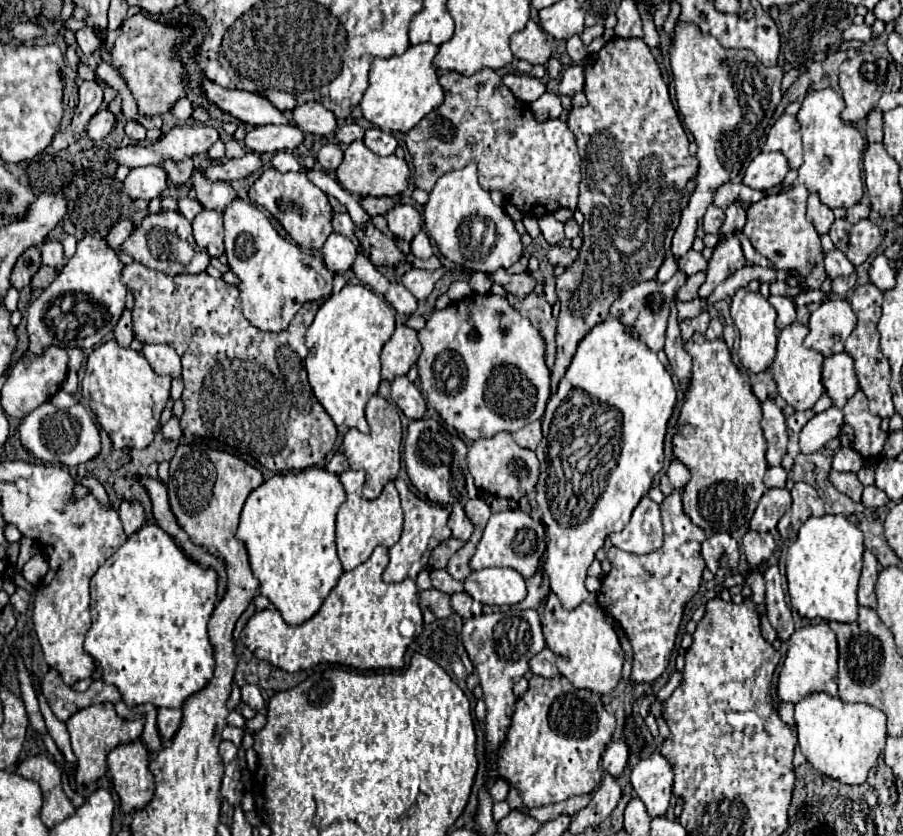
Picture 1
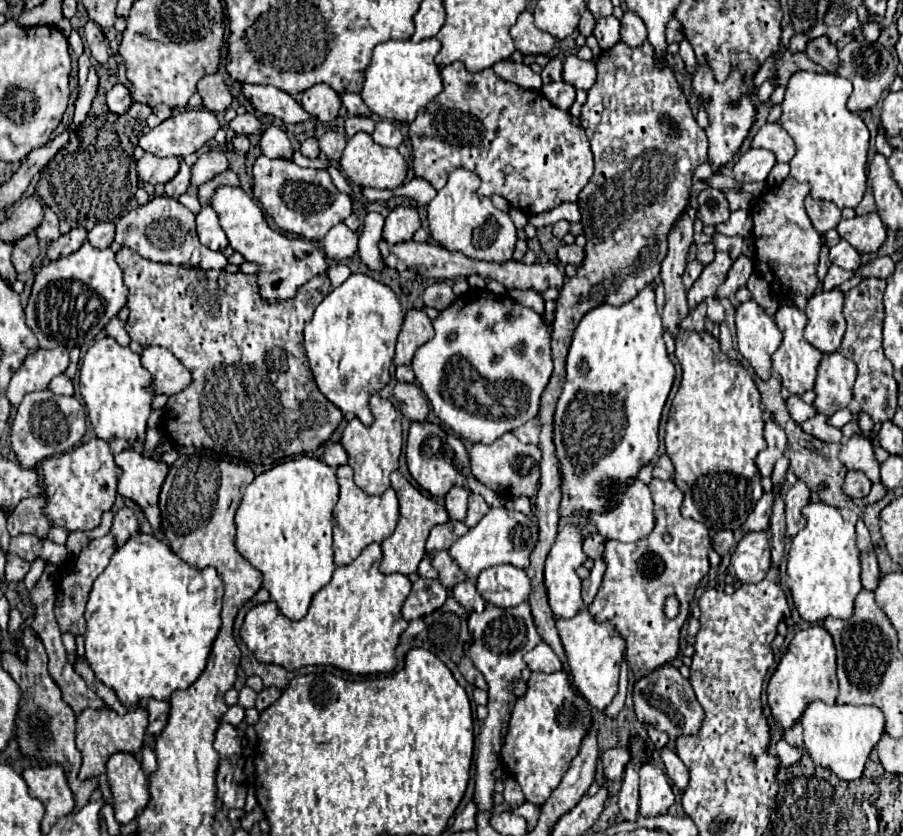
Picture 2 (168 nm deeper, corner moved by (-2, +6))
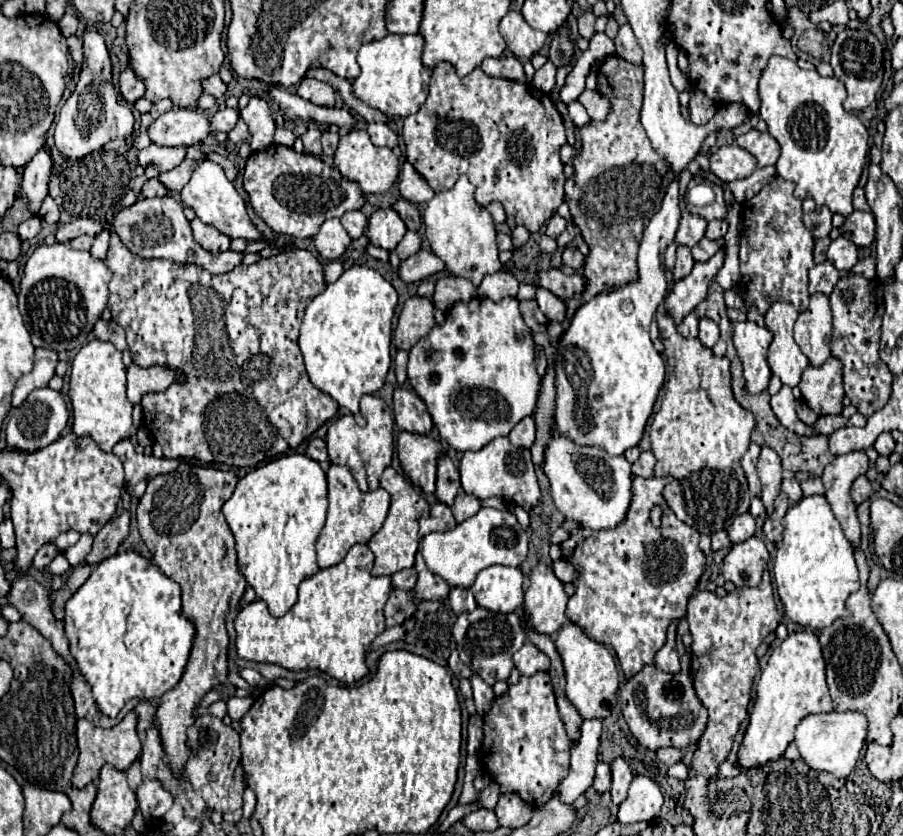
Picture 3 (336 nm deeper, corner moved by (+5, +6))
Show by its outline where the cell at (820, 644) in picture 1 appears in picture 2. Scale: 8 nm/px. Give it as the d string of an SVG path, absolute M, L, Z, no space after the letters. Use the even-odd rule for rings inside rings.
M812 624L800 630L786 654L782 656L774 676L768 682L768 706L776 718L776 724L784 730L800 720L804 708L814 700L824 700L834 704L838 696L838 678L836 678L836 648L830 632L822 624Z

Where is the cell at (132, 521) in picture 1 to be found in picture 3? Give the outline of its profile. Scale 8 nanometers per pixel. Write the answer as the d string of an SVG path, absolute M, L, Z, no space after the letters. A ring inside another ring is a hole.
M121 512L117 518L109 520L97 534L95 534L95 542L93 542L93 550L87 556L87 564L99 564L101 560L113 556L119 546L123 544L123 540L129 536L129 524L131 524L131 516L129 512Z

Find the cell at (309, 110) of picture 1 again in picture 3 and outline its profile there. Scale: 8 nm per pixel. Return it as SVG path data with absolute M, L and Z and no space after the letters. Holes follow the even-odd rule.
M303 78L297 88L297 94L317 106L333 106L335 104L335 90L327 82L321 82L315 78Z

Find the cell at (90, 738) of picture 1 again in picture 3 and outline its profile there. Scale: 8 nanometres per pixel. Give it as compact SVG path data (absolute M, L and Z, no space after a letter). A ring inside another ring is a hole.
M127 712L125 718L109 730L93 726L89 720L77 720L77 744L81 754L73 774L73 786L83 788L89 782L97 782L103 764L111 764L115 770L127 770L141 754L141 742L135 732L135 712Z

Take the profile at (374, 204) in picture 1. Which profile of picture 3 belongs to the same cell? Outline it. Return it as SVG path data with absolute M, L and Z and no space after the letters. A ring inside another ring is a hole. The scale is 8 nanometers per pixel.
M397 200L397 202L393 204L393 208L401 214L401 218L403 218L403 222L407 224L409 230L419 230L419 226L421 226L421 214L419 214L417 206L413 206L413 204L407 202L407 200Z

